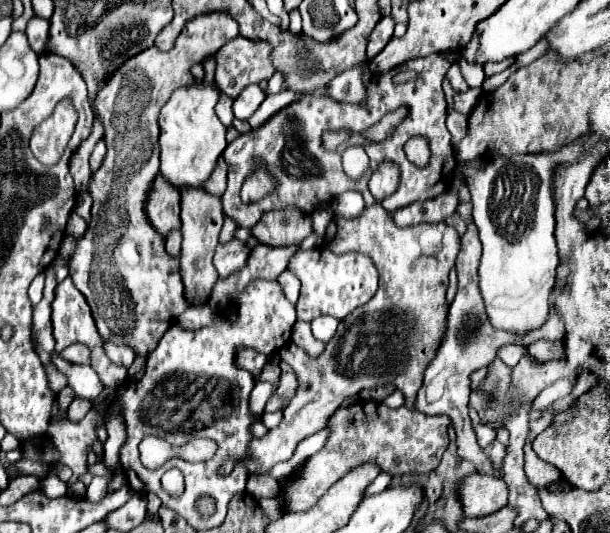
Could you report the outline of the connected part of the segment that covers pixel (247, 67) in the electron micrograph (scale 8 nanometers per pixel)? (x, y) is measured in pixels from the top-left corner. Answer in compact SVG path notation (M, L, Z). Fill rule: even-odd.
M236 37L216 53L216 83L222 93L236 99L250 83L260 83L274 75L270 59L272 47L264 41Z

